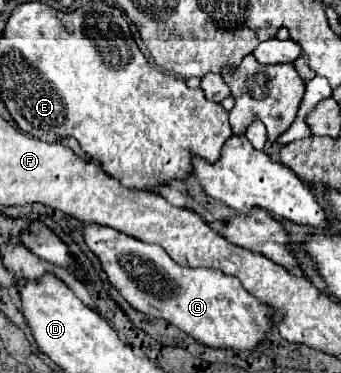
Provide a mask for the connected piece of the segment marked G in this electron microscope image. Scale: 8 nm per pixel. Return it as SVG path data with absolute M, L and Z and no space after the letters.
M83 225L83 233L85 243L99 257L109 281L137 311L167 319L209 347L245 351L265 339L273 311L249 295L237 277L229 277L217 269L185 269L161 247L143 243L105 225Z

